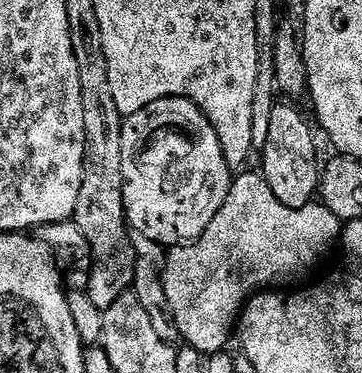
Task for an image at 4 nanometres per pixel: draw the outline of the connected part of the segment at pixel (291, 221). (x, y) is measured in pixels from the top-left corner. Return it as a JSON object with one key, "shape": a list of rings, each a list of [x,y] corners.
{"shape":[[[237,174],[232,180],[232,188],[226,197],[226,201],[222,201],[222,209],[218,209],[218,213],[214,213],[214,221],[210,221],[210,225],[201,233],[200,238],[178,247],[173,247],[167,252],[164,261],[164,292],[166,293],[166,301],[168,302],[168,310],[172,312],[172,320],[176,322],[176,328],[180,331],[180,339],[185,344],[194,349],[198,349],[201,355],[207,357],[210,355],[221,354],[225,350],[224,347],[228,343],[228,338],[233,338],[234,332],[238,327],[238,320],[241,311],[244,310],[244,304],[252,298],[253,295],[259,295],[261,291],[269,289],[284,289],[289,285],[296,285],[300,278],[307,271],[312,271],[319,261],[320,255],[324,255],[332,246],[339,244],[342,239],[342,220],[334,217],[334,213],[330,213],[330,209],[325,207],[319,201],[313,201],[305,205],[302,209],[290,209],[286,205],[282,205],[282,201],[278,201],[278,197],[274,197],[274,193],[270,189],[268,182],[264,180],[263,174],[256,175],[240,175]]]}

